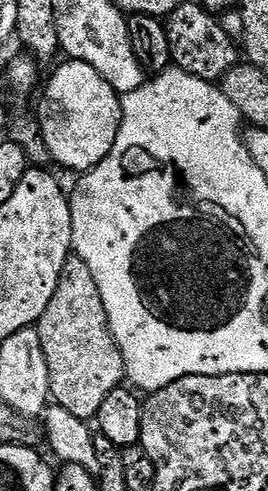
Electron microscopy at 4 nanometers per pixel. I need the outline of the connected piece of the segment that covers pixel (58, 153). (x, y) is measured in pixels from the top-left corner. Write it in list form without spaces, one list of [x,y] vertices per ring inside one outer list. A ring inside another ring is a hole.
[[[71,59],[63,63],[65,65],[53,71],[44,89],[38,120],[53,162],[64,169],[73,169],[76,175],[83,175],[110,155],[110,147],[114,147],[114,139],[118,139],[122,123],[121,94],[116,93],[94,67]]]

